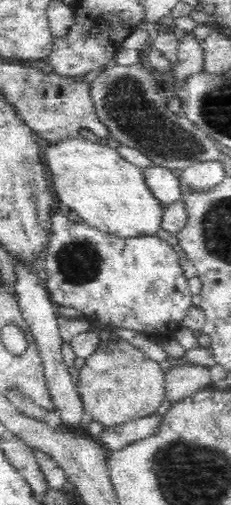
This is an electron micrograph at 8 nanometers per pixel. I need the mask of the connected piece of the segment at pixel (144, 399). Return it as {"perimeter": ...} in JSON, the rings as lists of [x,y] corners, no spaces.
{"perimeter":[[[124,340],[101,341],[85,360],[76,383],[86,415],[104,427],[154,414],[166,399],[166,372],[146,352]]]}

